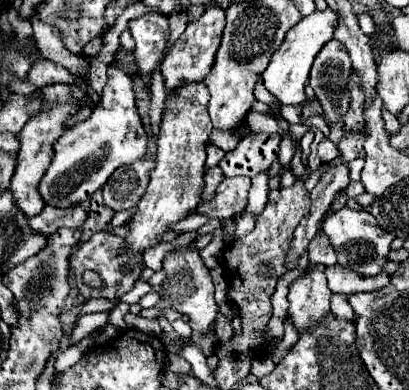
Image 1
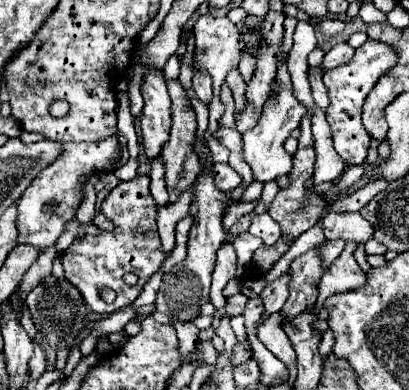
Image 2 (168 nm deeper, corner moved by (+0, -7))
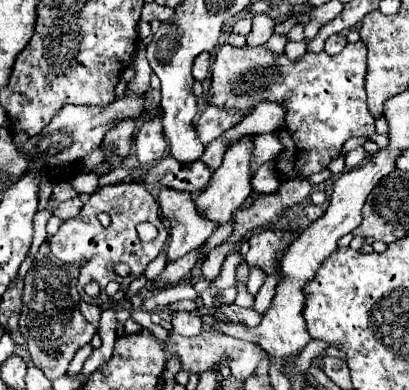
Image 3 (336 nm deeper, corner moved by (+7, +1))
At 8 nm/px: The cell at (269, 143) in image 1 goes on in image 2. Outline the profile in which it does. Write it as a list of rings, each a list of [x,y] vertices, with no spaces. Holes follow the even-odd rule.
[[[213,164],[213,180],[219,190],[235,190],[241,182],[239,174],[229,164]]]

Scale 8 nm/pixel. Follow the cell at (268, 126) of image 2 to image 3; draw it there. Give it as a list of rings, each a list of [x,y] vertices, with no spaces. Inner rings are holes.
[[[248,134],[244,138],[240,138],[238,142],[234,142],[224,156],[224,162],[218,170],[214,170],[210,184],[194,198],[196,208],[200,212],[204,212],[208,216],[208,220],[214,220],[218,224],[224,224],[230,220],[232,212],[244,202],[244,198],[252,192],[252,184],[250,184],[250,166],[254,160],[254,134]]]

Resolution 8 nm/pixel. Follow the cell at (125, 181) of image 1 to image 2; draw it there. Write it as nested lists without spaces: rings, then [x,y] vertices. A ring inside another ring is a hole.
[[[135,176],[133,180],[119,182],[103,200],[101,212],[115,224],[113,231],[101,231],[99,234],[85,234],[77,242],[73,242],[63,252],[63,270],[65,278],[83,292],[87,306],[101,314],[113,314],[125,306],[129,306],[143,290],[145,282],[161,268],[167,254],[161,248],[161,240],[157,234],[157,202],[149,192],[149,176]],[[133,272],[139,282],[137,288],[131,288],[123,282],[123,276]],[[103,288],[111,288],[117,298],[113,304],[105,304],[99,296]]]

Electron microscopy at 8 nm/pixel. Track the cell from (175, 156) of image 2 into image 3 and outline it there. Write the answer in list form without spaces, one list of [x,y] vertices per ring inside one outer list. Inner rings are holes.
[[[162,186],[158,192],[158,204],[162,208],[164,218],[172,226],[168,260],[176,260],[188,254],[190,250],[198,248],[216,230],[216,224],[198,216],[196,206],[192,202],[192,194],[188,192]]]

